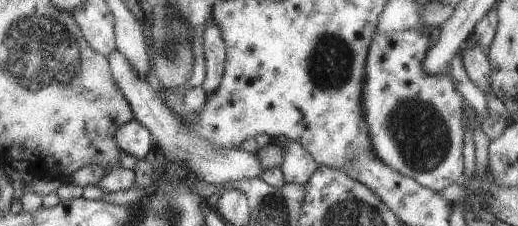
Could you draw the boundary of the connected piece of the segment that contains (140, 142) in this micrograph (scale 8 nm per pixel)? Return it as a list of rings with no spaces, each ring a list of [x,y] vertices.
[[[133,119],[124,123],[114,136],[121,150],[137,157],[142,163],[153,154],[151,132],[139,120]]]

